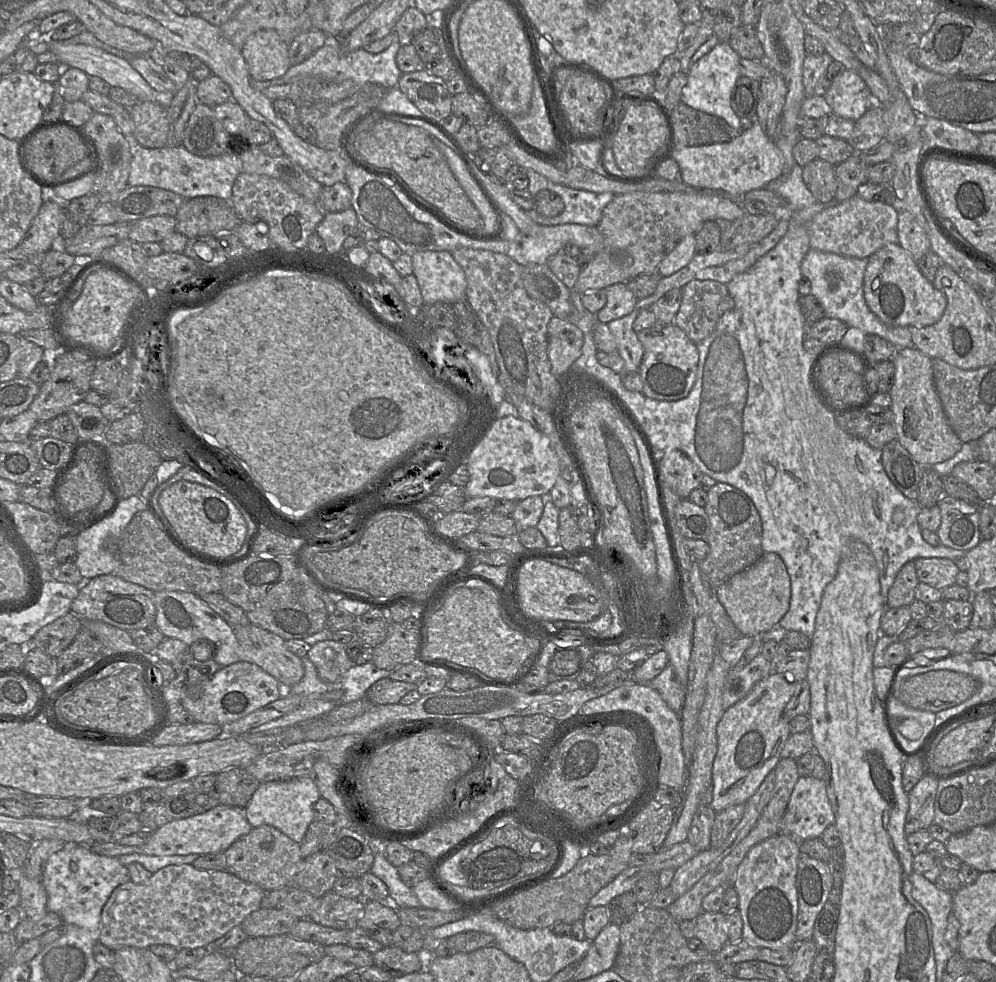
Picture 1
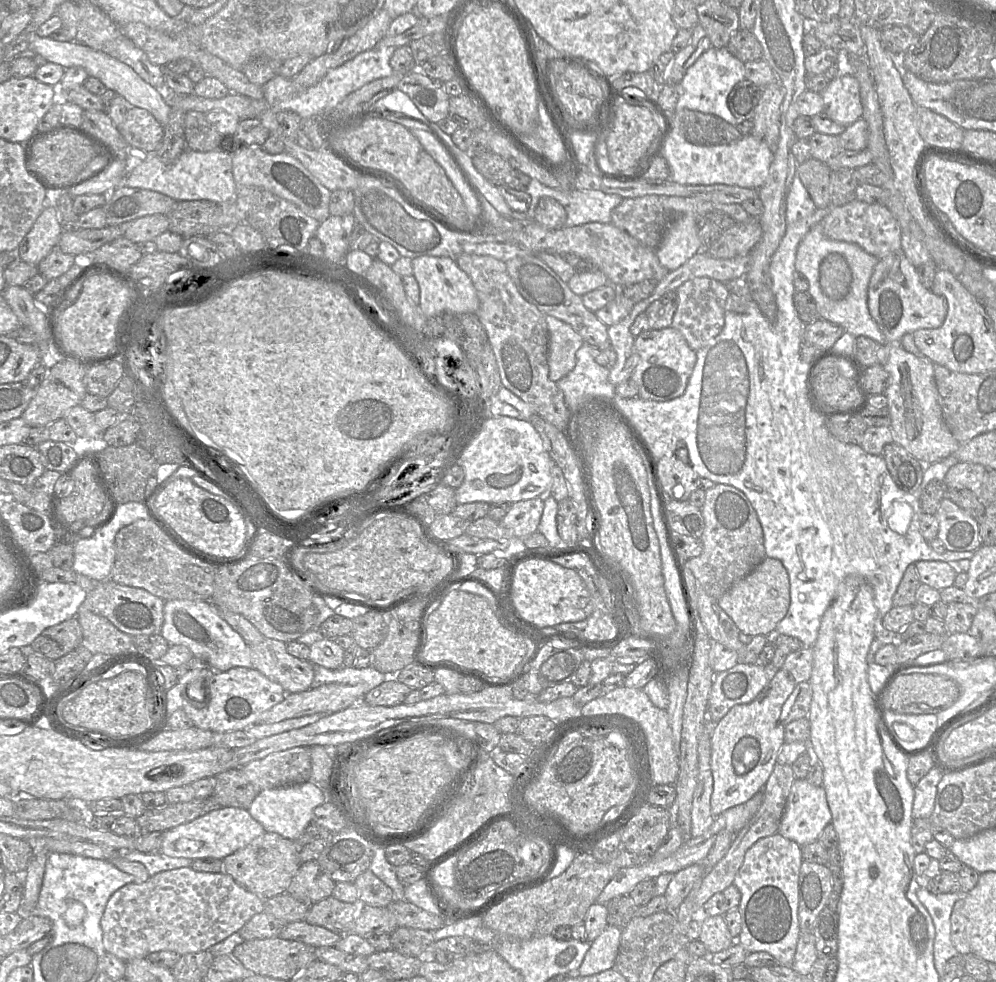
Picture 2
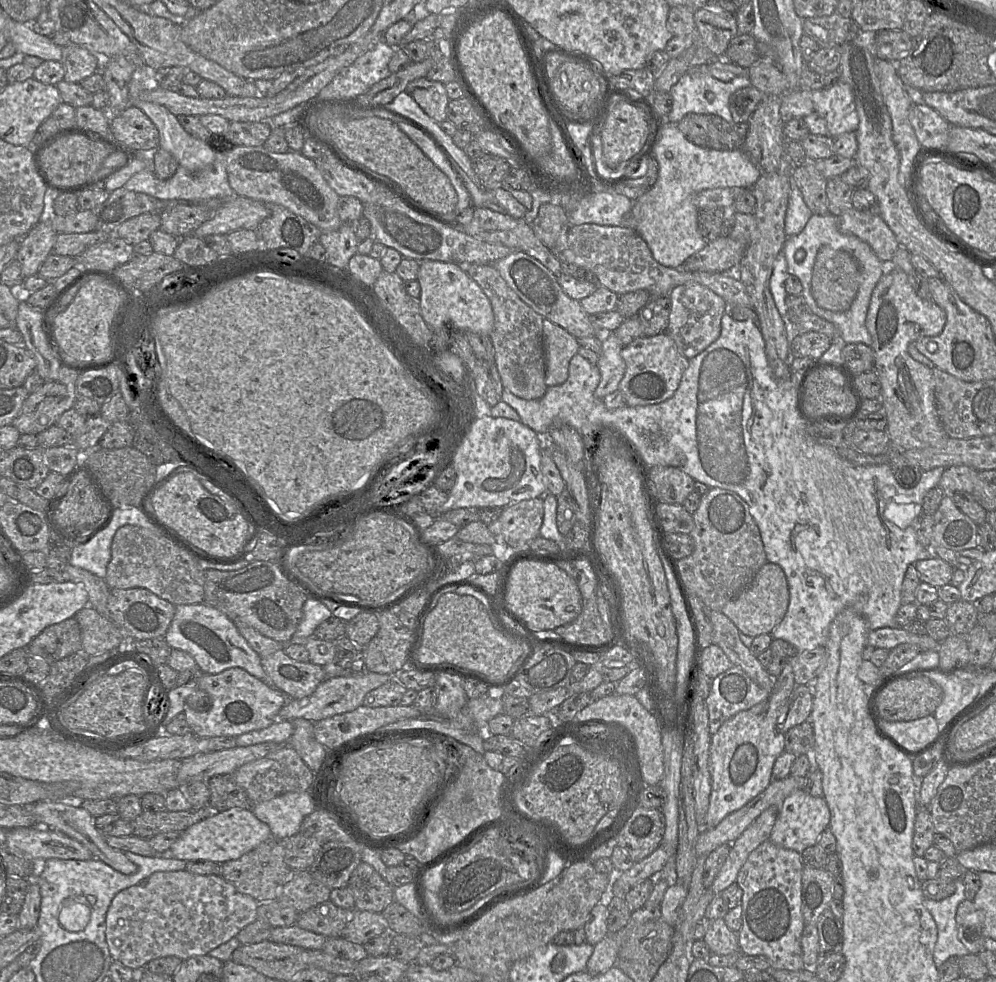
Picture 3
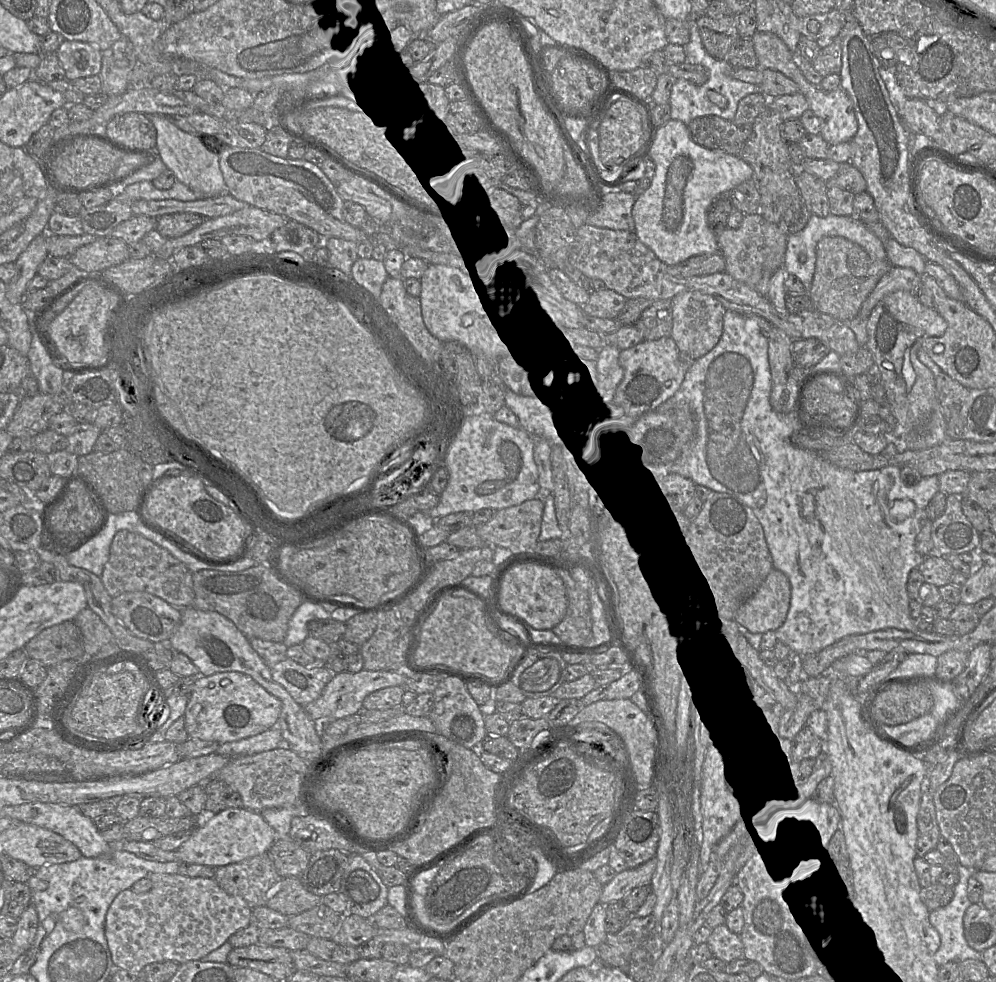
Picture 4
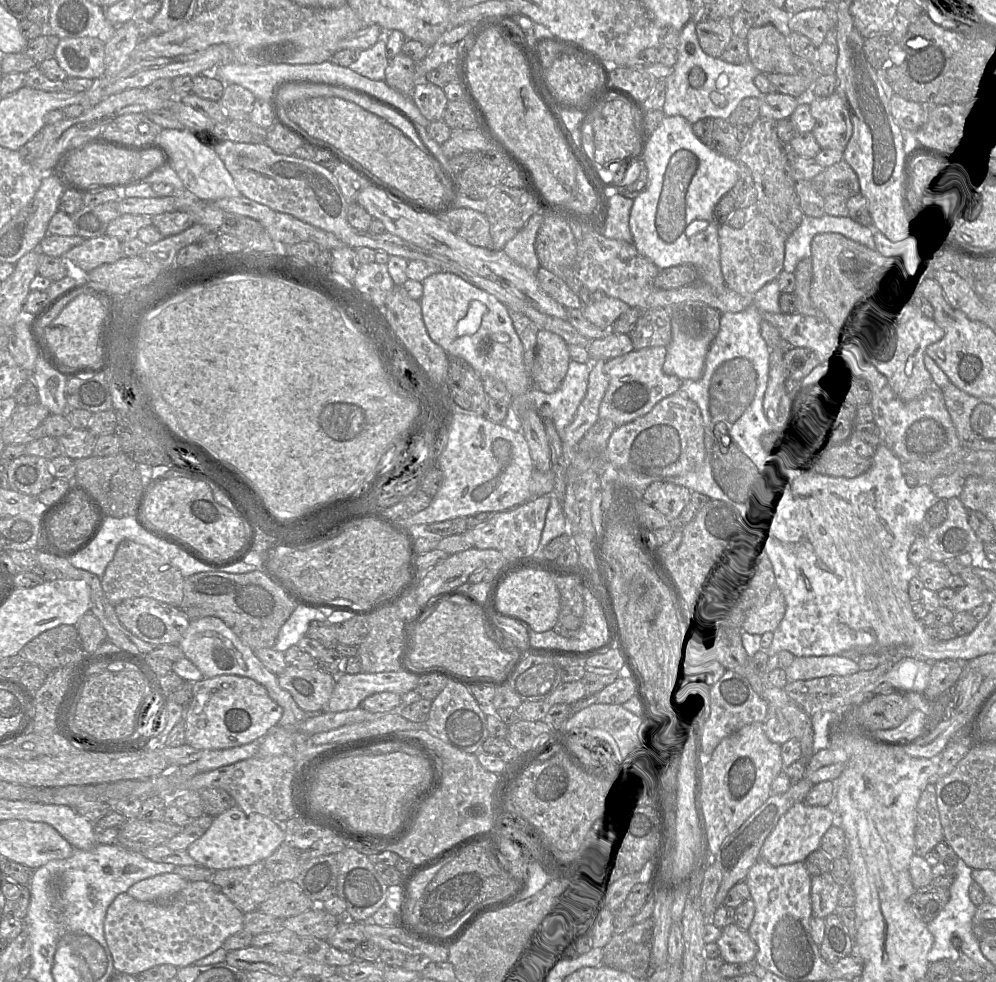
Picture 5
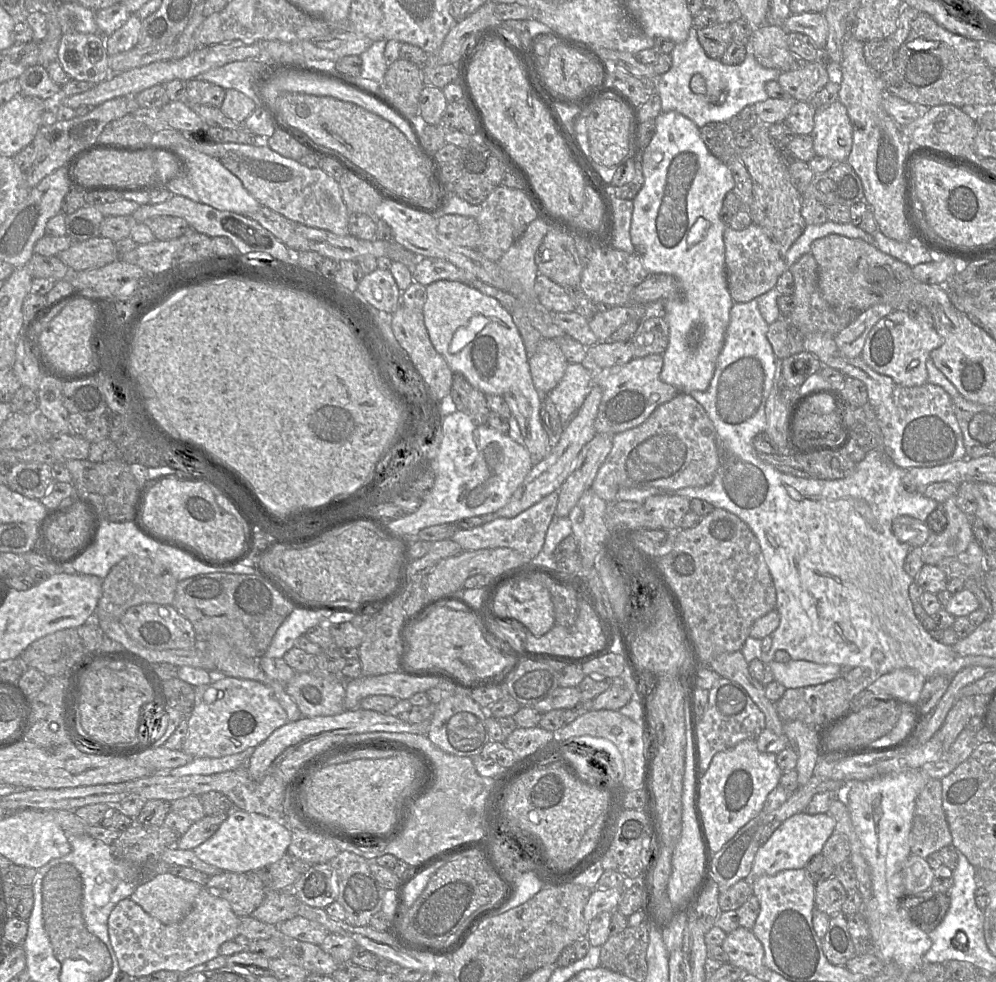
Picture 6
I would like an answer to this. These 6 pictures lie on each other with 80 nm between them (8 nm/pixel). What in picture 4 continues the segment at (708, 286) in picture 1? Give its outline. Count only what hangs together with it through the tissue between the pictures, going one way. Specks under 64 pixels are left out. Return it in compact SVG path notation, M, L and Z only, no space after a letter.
M687 291L672 299L671 338L681 354L690 360L697 360L713 349L723 333L723 318L726 308L711 295L699 291Z

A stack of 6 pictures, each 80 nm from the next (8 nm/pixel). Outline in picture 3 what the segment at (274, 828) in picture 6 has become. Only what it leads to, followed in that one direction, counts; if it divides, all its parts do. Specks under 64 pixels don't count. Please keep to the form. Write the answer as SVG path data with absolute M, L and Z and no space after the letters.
M230 808L212 812L205 819L184 830L171 846L170 855L184 861L213 861L224 863L236 860L272 838L269 826L260 821L251 808Z

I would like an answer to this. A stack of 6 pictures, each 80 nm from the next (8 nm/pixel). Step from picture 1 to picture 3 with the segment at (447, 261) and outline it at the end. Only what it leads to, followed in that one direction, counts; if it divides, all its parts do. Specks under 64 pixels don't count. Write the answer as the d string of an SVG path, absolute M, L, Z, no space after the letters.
M437 260L420 261L417 281L421 288L421 315L432 331L442 326L452 326L459 331L491 334L494 326L491 303L464 266Z

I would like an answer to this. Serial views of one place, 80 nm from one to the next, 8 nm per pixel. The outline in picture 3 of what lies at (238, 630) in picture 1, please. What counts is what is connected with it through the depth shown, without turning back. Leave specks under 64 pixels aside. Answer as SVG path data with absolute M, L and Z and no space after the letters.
M284 650L261 656L261 664L273 686L288 699L301 699L311 695L326 679L324 668L309 662L290 658Z

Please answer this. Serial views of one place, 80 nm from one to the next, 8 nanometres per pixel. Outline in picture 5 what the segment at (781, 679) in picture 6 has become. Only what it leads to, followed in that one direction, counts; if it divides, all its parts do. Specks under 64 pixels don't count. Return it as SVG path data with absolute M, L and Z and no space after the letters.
M841 655L795 657L785 670L787 682L826 676L848 676L860 671L857 659Z

